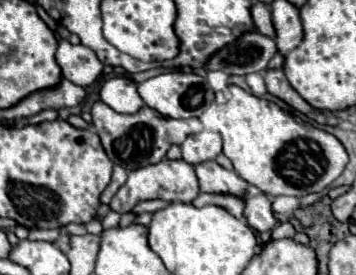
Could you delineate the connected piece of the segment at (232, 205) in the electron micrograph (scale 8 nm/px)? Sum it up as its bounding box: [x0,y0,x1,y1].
[192,193,246,219]

